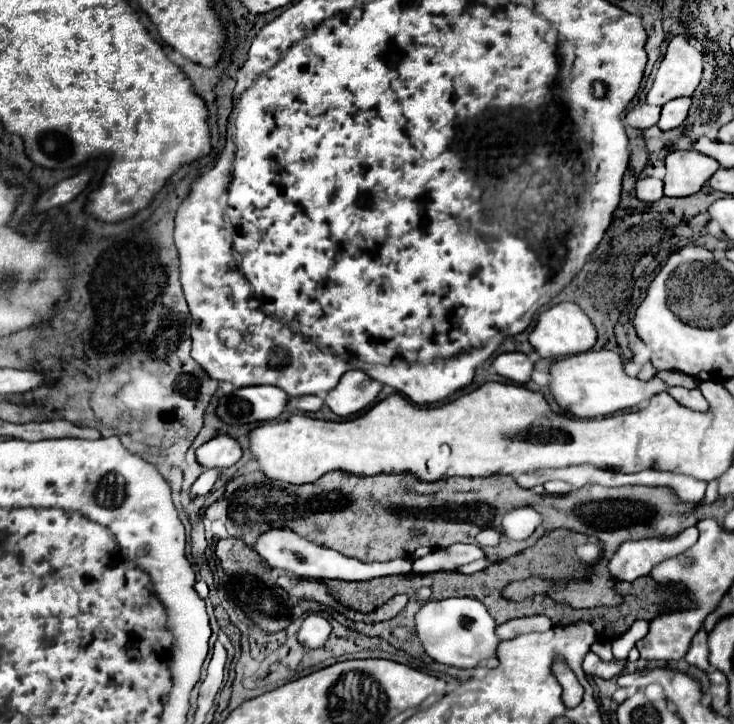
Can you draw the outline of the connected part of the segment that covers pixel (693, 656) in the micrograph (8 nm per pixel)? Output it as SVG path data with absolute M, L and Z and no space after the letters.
M699 630L693 636L693 642L689 646L689 654L685 656L685 662L689 662L691 666L697 666L701 670L707 670L709 668L707 656L709 656L709 650L707 650L707 632Z

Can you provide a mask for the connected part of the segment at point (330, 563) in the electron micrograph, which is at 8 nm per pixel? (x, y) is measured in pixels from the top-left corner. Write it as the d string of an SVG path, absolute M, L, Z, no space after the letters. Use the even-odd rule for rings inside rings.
M269 530L269 532L261 534L259 542L253 548L273 568L281 568L281 570L291 572L293 576L309 578L309 580L329 580L329 578L335 578L335 580L363 582L363 580L373 580L373 578L381 578L381 576L407 575L412 571L412 556L409 558L395 558L395 560L389 560L389 562L383 562L383 564L381 562L365 564L365 562L347 558L347 556L339 554L337 550L323 548L323 546L317 546L313 542L307 542L305 538L293 534L291 530Z

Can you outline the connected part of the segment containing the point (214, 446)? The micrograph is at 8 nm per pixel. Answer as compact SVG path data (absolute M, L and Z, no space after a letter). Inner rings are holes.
M217 436L197 448L197 462L203 468L229 468L241 458L241 446L231 436Z

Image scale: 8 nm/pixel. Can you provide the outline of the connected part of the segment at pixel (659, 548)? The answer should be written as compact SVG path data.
M689 527L687 530L683 530L681 534L673 536L673 538L643 538L643 540L637 540L637 542L625 542L621 544L621 548L615 552L615 556L609 560L609 572L615 580L627 580L627 582L633 582L637 580L639 576L647 576L651 572L651 568L655 564L659 564L661 560L665 558L673 558L685 550L689 550L695 542L697 542L697 527Z

